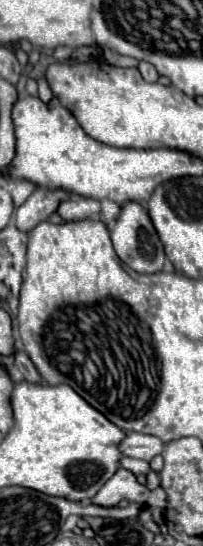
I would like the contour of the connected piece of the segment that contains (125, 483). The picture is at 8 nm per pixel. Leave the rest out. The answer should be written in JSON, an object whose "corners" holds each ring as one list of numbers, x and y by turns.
{"corners":[[119,468,115,472,115,476,111,480,107,480,103,484,103,488,93,496,93,504,97,506,117,506,123,498,127,498,129,502,137,502,137,504,143,504,149,496,149,490,147,486,139,484,135,480,135,474,125,470,125,468]]}

